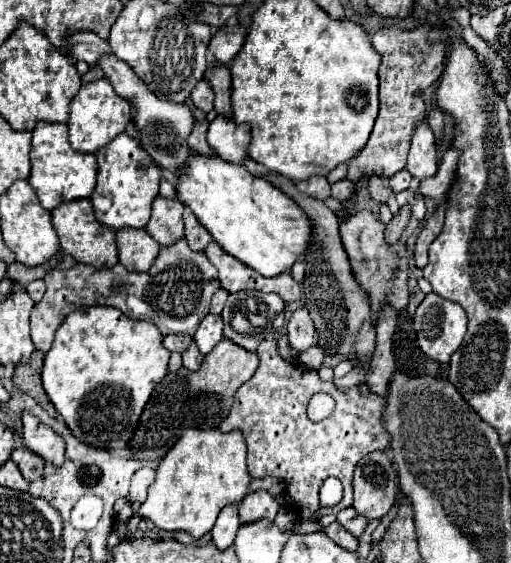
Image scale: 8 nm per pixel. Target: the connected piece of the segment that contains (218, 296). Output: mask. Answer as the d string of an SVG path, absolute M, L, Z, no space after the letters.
M219 288L219 290L213 294L213 300L211 300L211 314L221 314L227 296L229 296L229 292L223 290L223 288Z

